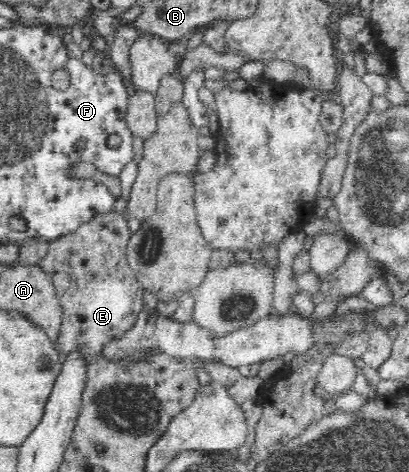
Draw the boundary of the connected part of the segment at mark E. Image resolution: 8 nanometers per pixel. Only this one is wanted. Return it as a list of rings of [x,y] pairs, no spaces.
[[[110,210],[100,212],[90,220],[81,224],[72,233],[58,236],[50,240],[46,255],[40,260],[40,266],[44,273],[52,280],[60,305],[64,310],[60,336],[55,342],[59,360],[63,359],[76,344],[81,344],[85,354],[92,359],[97,357],[102,350],[102,344],[111,337],[120,336],[126,328],[135,324],[138,314],[143,308],[143,287],[136,279],[134,272],[126,263],[127,241],[131,232],[128,229],[127,216],[125,213]]]

